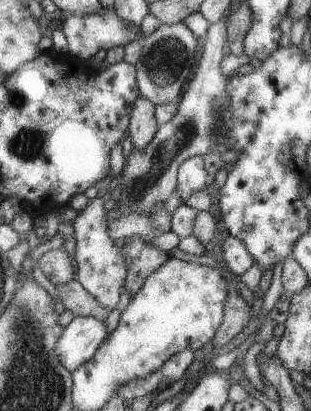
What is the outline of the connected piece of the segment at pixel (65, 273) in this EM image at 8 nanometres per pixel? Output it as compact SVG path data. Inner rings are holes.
M63 248L42 253L37 261L39 269L54 285L67 283L75 278L75 266Z

